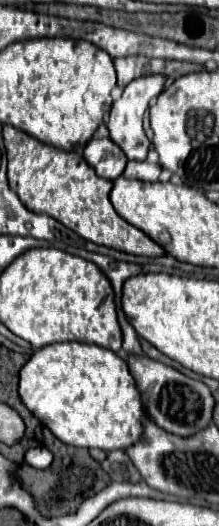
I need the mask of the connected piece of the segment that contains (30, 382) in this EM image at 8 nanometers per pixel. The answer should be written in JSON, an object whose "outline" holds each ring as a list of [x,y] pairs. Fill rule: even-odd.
{"outline":[[[78,342],[48,344],[46,348],[40,348],[20,370],[18,392],[24,406],[34,416],[38,416],[40,422],[46,424],[46,428],[50,428],[50,432],[64,444],[76,448],[100,448],[110,452],[134,446],[136,442],[140,442],[144,434],[142,418],[146,414],[140,400],[140,392],[130,374],[128,362],[108,348],[100,348],[96,344],[78,344]]]}

